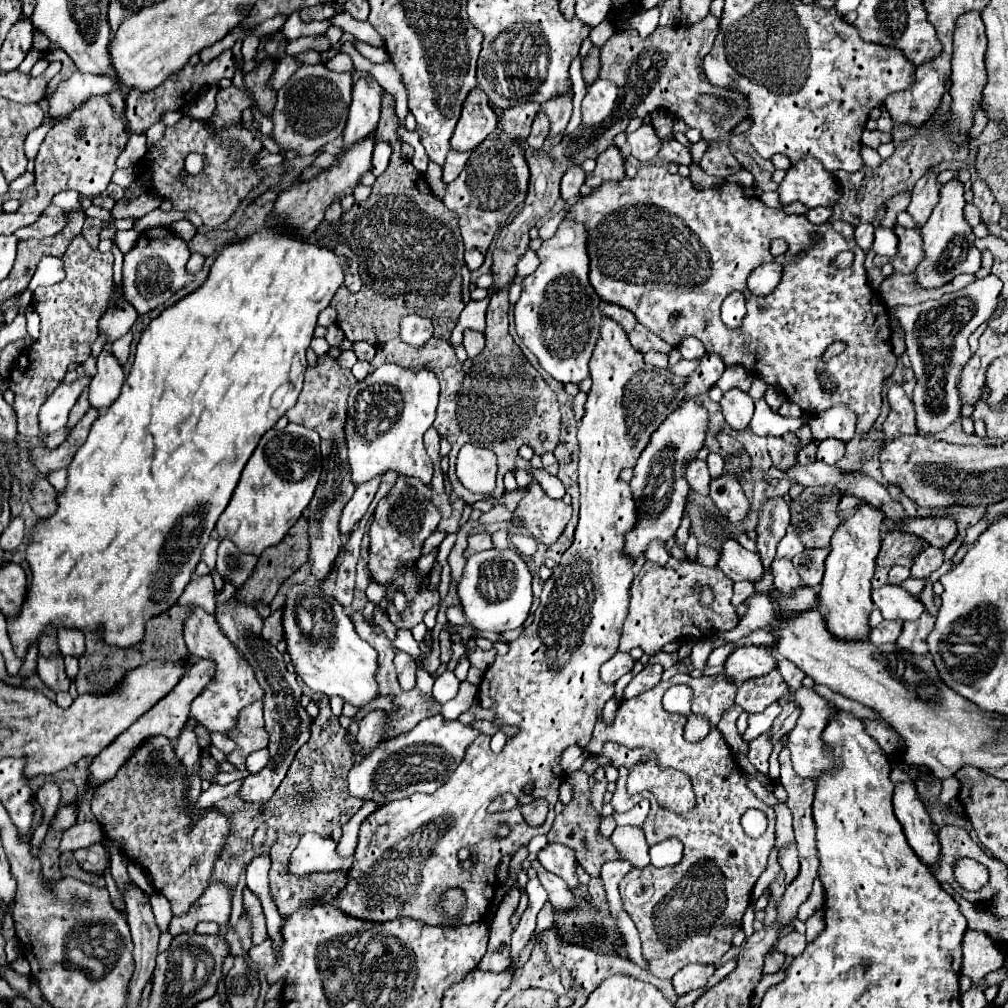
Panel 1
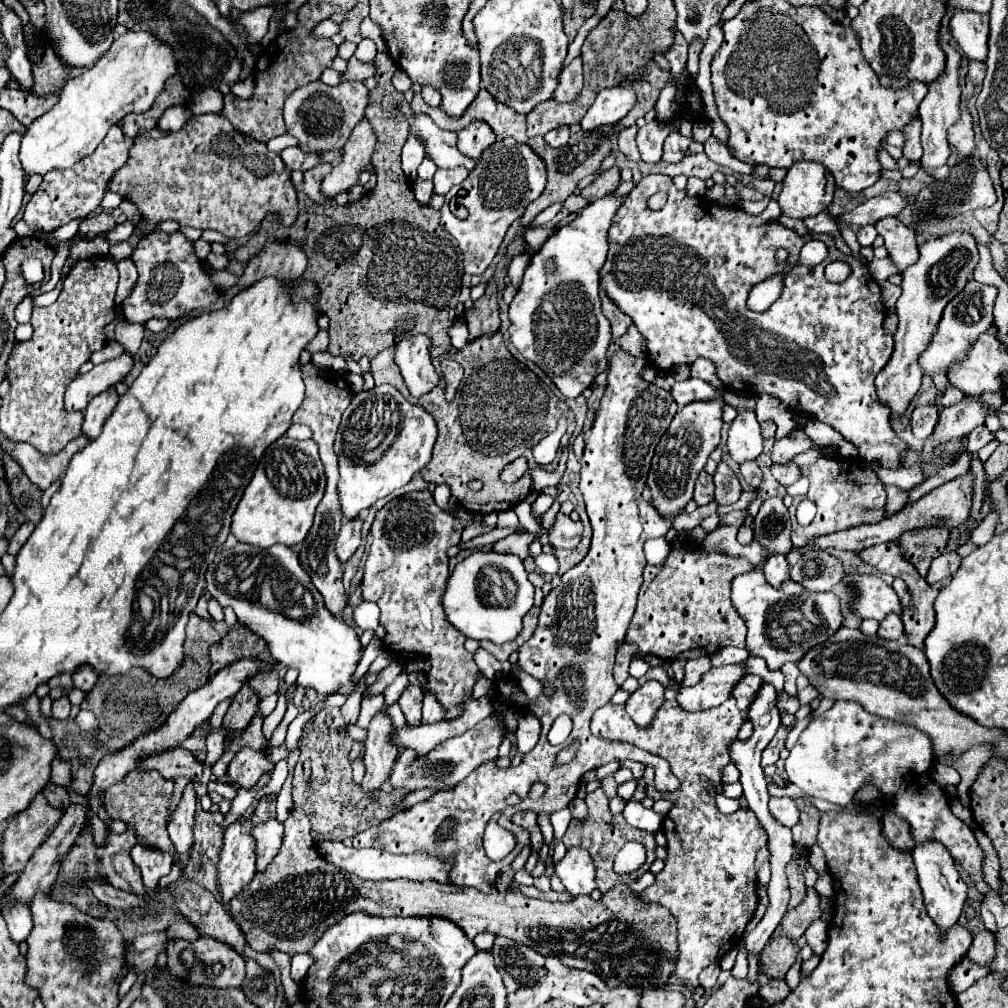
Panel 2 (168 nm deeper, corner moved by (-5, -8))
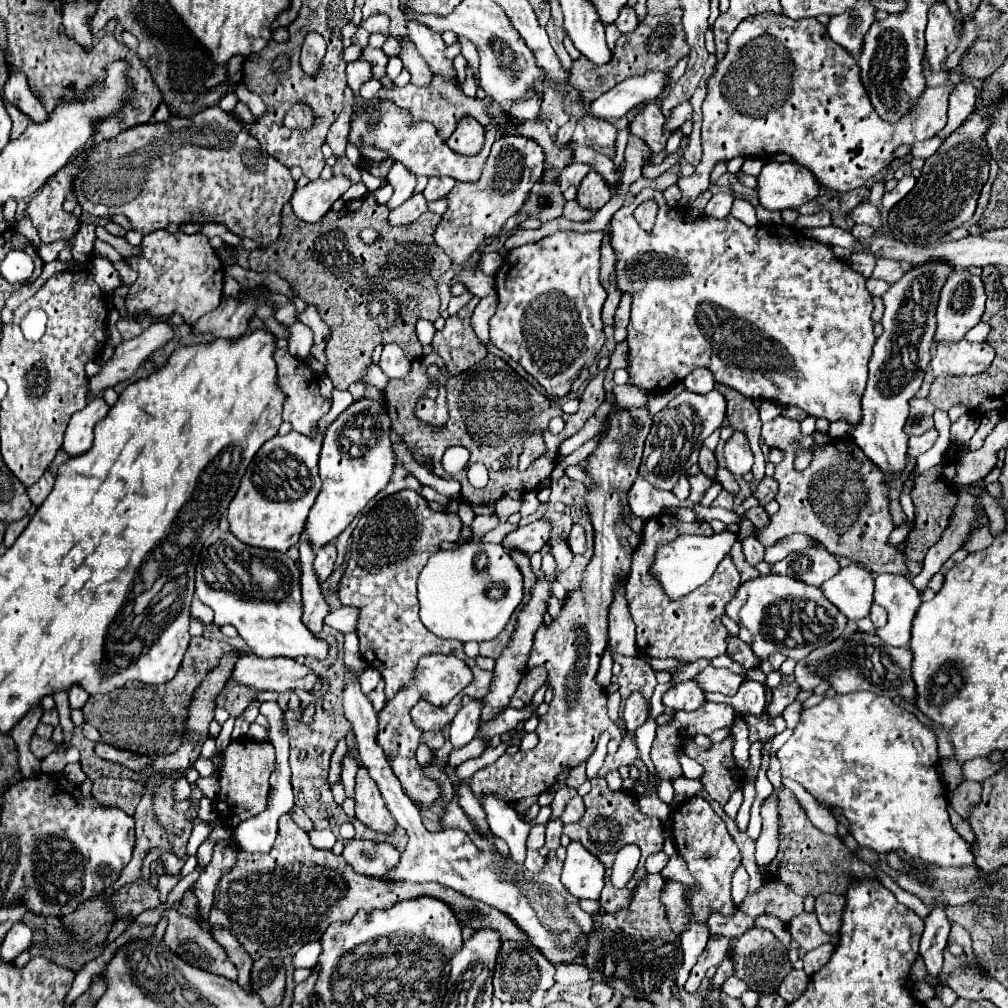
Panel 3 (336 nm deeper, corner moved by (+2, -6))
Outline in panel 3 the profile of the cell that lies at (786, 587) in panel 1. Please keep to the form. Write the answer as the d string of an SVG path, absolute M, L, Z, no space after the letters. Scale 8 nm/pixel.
M747 537L743 541L743 553L745 553L745 559L749 565L757 565L763 561L763 553L765 553L765 547L755 539L755 537Z

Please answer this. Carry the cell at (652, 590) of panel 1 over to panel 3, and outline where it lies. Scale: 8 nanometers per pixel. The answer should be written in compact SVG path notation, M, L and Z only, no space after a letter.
M657 515L645 523L641 545L633 553L633 565L631 575L625 583L625 597L629 603L629 613L633 623L637 625L637 647L645 657L651 657L655 653L657 659L665 657L677 657L685 661L697 661L701 657L713 659L717 655L727 653L727 637L729 631L725 629L721 617L725 613L727 601L733 597L735 589L741 583L741 575L735 569L731 555L727 555L719 569L713 573L713 577L703 583L699 589L691 591L691 595L681 599L669 599L663 593L663 587L655 577L651 577L651 561L655 559L655 549L659 545L667 545L667 541L675 541L677 535L702 535L710 536L714 533L709 523L681 523L673 515Z

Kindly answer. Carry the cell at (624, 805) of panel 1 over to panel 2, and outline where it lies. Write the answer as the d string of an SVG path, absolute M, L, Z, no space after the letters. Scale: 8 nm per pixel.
M734 699L724 701L720 707L706 709L706 711L682 711L678 707L678 701L664 701L664 705L658 709L658 715L654 717L652 727L642 729L636 727L626 713L624 705L608 703L606 707L598 709L592 719L592 731L594 735L602 735L606 739L614 741L626 741L632 743L652 755L658 755L670 763L672 773L678 777L680 787L672 793L660 793L654 787L652 775L646 779L646 793L652 799L674 799L674 807L664 815L662 831L668 839L668 859L662 873L656 875L656 883L640 893L640 897L646 903L660 903L670 909L670 913L678 921L678 943L680 943L680 957L676 959L674 977L680 977L694 987L698 985L698 975L704 967L718 963L736 943L742 939L742 933L746 929L746 923L752 919L756 907L758 907L758 879L754 869L754 857L756 849L760 845L766 845L766 833L760 829L760 823L752 811L738 809L734 815L724 815L718 811L714 803L714 787L720 783L720 771L724 765L728 765L728 745L738 735L740 725L746 721L746 711L740 711L734 703Z

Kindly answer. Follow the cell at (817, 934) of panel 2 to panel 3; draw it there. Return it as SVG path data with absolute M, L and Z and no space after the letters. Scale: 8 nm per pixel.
M821 945L821 947L805 953L805 957L803 957L803 961L805 961L805 973L813 975L819 967L823 967L827 963L827 959L831 957L833 949L835 949L833 945Z

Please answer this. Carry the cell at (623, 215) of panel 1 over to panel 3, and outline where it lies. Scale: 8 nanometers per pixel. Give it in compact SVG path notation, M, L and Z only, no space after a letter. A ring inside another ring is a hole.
M643 189L631 205L621 207L609 223L609 243L615 249L615 275L617 275L617 285L621 293L629 293L633 299L631 305L631 321L627 325L627 345L629 345L629 373L631 385L639 385L651 393L663 393L673 381L685 379L693 369L697 367L707 367L713 371L715 381L723 383L727 387L737 389L745 397L751 399L765 399L765 401L775 401L779 405L797 405L803 411L807 411L811 417L823 417L829 423L835 421L847 421L851 427L859 425L859 413L861 413L861 397L867 385L867 365L871 357L871 349L875 345L875 333L873 333L873 321L871 321L871 311L873 311L873 297L867 291L861 273L853 271L843 259L837 259L833 249L829 245L823 245L815 239L805 237L793 227L787 225L755 225L749 227L741 223L739 219L727 215L723 219L713 219L713 217L685 217L685 219L671 219L669 217L671 207L665 203L665 197L657 189ZM645 199L655 199L659 203L659 213L655 219L655 227L651 231L645 231L639 227L639 223L633 217L633 211L637 205Z

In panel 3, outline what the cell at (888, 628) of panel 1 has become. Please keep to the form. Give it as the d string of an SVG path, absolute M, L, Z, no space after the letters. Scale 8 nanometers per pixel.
M873 605L871 607L871 621L873 621L873 625L879 629L879 627L885 627L887 625L887 611L883 611L879 605Z

